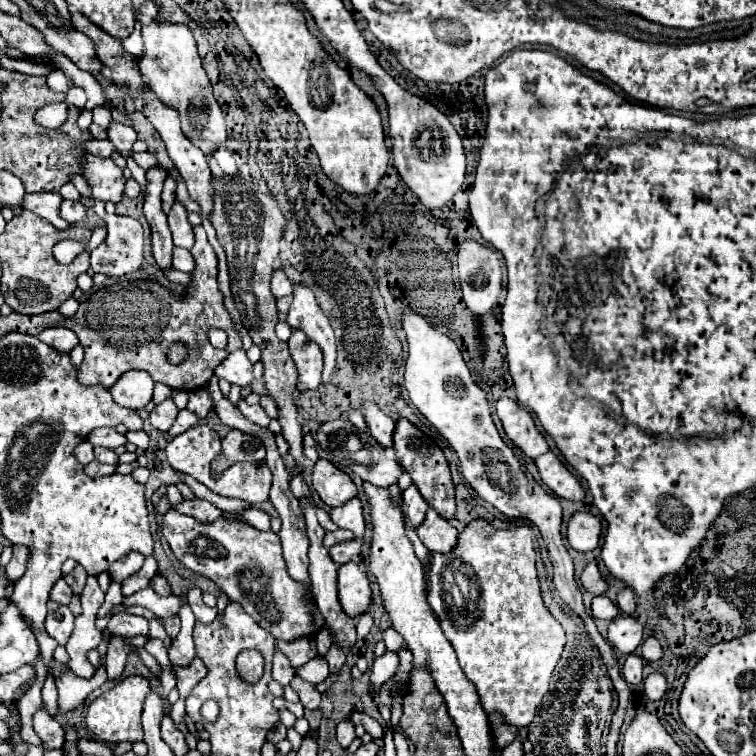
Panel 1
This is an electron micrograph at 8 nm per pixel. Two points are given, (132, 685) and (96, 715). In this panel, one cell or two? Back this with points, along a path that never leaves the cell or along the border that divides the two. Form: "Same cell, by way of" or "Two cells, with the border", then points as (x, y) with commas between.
Same cell, by way of (112, 700)

